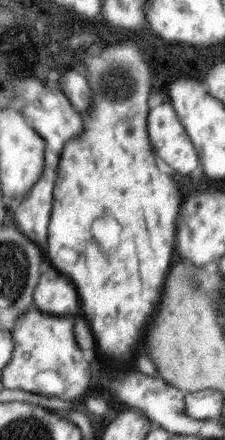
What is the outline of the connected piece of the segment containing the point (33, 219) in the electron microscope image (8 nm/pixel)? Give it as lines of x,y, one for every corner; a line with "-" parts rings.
46,145
46,176
38,180
38,184
32,186
30,196
22,198
16,208
16,224
34,240
34,244
46,246
46,224
50,216
50,204
52,204
52,184
56,176
56,164
58,155

